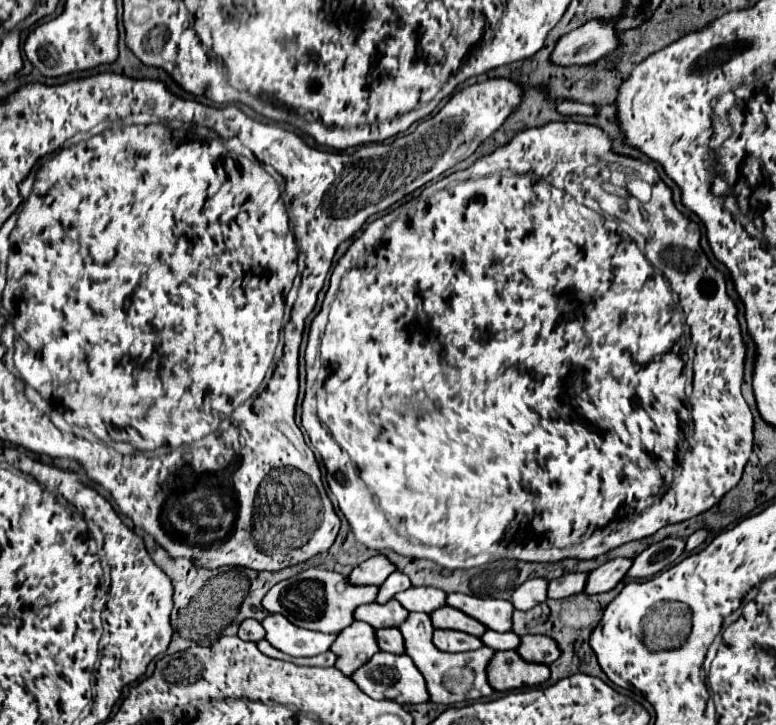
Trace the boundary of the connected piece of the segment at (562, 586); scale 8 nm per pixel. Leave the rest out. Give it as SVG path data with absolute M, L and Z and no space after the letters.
M570 573L564 577L558 577L556 581L550 581L548 585L548 597L552 599L564 599L570 595L576 595L584 591L588 581L588 573Z

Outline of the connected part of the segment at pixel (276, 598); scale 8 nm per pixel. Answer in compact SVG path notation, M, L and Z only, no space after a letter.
M314 567L276 583L262 599L262 605L266 611L280 613L288 621L304 629L322 631L322 633L340 633L344 627L354 623L356 607L376 601L376 595L378 595L378 587L374 585L368 585L368 587L352 585L348 577L344 577L342 573Z

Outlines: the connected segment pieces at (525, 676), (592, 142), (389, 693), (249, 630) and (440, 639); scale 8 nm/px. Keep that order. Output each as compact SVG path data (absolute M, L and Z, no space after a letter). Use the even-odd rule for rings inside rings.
M496 653L488 663L488 681L496 691L512 691L520 687L542 685L550 677L550 667L524 661L520 653Z
M574 121L548 123L520 131L510 143L480 157L468 169L456 171L428 185L418 197L402 203L384 217L374 219L362 235L352 241L348 251L333 268L322 309L311 323L305 351L310 373L318 357L320 369L316 381L308 375L302 403L302 427L308 431L312 445L320 451L326 467L326 481L338 499L340 511L348 519L356 539L366 547L376 551L392 549L400 555L430 559L446 569L472 569L498 559L538 563L560 561L566 557L594 559L624 543L650 537L670 523L680 523L708 511L738 485L744 465L752 453L752 413L740 391L744 379L746 343L738 323L738 307L726 293L724 273L710 263L700 247L698 223L690 221L676 209L672 193L658 191L660 175L656 167L644 161L634 161L640 173L638 179L648 183L648 173L656 173L656 187L652 187L652 191L656 195L658 215L674 217L672 225L666 217L662 217L658 221L658 231L648 235L646 251L650 251L650 259L646 259L634 239L622 237L616 231L616 221L598 215L584 203L578 203L564 187L554 185L584 183L582 187L590 187L590 177L584 175L584 169L588 165L604 169L610 163L618 163L618 169L610 167L610 185L612 181L622 185L626 181L626 173L628 177L630 173L634 175L634 165L632 159L630 163L624 161L624 155L614 155L612 151L604 153L610 145L612 139L600 127ZM686 325L690 327L694 347L693 392L688 399L690 409L684 405L686 357L682 357L682 349L686 341Z
M376 653L368 665L362 665L356 673L352 673L352 681L370 697L374 699L394 699L396 703L424 703L428 701L428 689L426 681L420 671L416 671L416 665L410 661L408 655L394 655L394 653Z
M244 619L242 625L240 625L240 631L238 631L238 637L244 639L244 641L254 641L258 643L260 639L264 639L264 627L258 619Z
M436 629L432 641L440 651L448 651L448 653L474 651L474 649L484 647L480 637L472 637L470 633L458 633L452 629Z

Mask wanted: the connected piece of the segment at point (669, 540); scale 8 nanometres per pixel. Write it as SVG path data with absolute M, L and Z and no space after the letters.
M666 537L654 545L650 545L646 551L642 551L634 565L628 571L628 577L634 579L648 579L660 571L664 571L668 565L672 565L684 551L686 539L682 537Z

